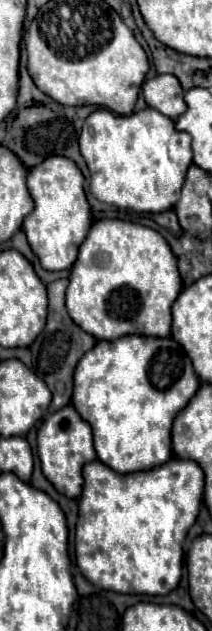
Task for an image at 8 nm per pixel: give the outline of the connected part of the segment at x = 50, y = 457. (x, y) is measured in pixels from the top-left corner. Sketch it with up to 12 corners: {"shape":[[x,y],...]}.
{"shape":[[73,405],[37,433],[43,475],[79,499],[85,463],[95,461],[91,425]]}

